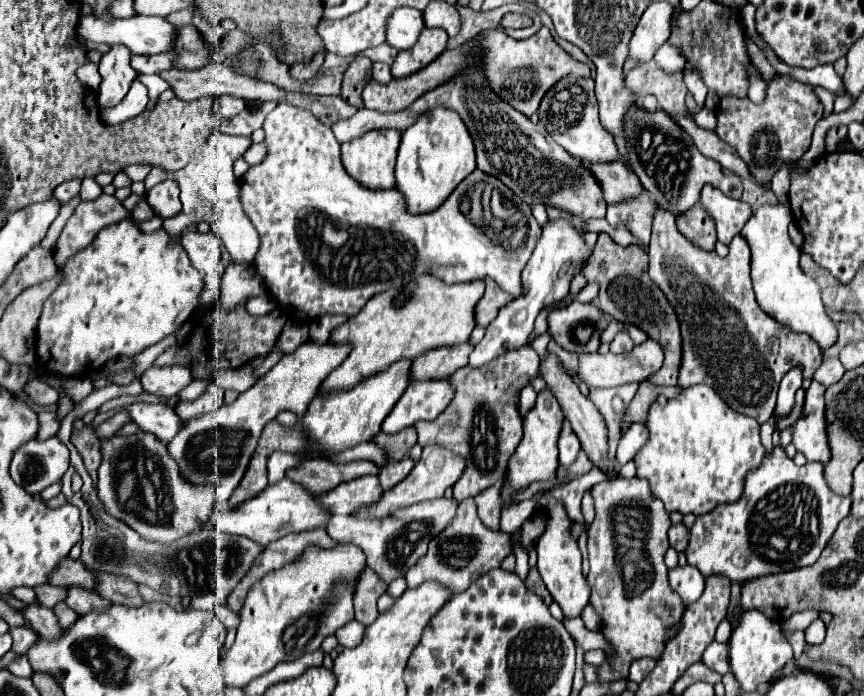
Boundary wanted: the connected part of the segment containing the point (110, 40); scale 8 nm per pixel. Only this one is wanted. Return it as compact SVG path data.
M83 16L77 26L77 34L89 42L97 44L125 44L131 54L141 54L141 56L151 56L151 54L161 54L173 48L175 36L177 36L177 26L167 22L161 16L133 16L127 20L115 20L115 22L105 22L95 16Z

